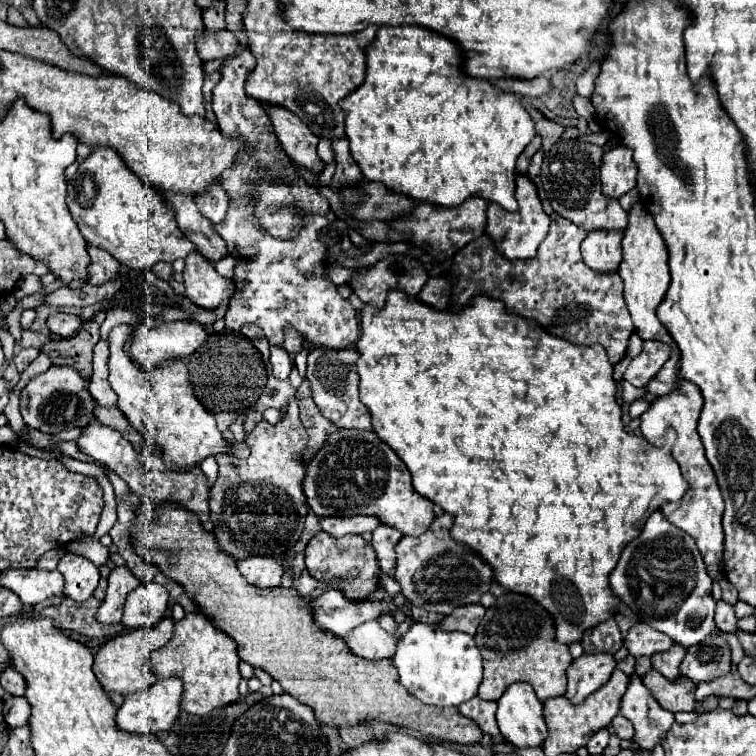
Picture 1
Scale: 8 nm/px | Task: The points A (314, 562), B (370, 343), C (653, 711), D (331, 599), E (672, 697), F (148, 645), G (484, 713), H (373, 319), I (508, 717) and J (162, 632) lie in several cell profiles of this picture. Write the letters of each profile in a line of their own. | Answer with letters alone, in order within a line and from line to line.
A
B H
C
D
E
F J
G
I

